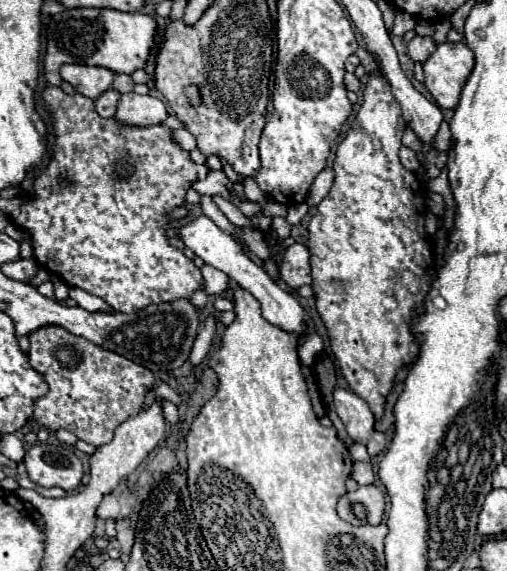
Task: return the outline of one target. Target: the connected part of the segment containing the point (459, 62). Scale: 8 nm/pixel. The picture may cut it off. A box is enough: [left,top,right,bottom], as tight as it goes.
[424,42,474,108]

